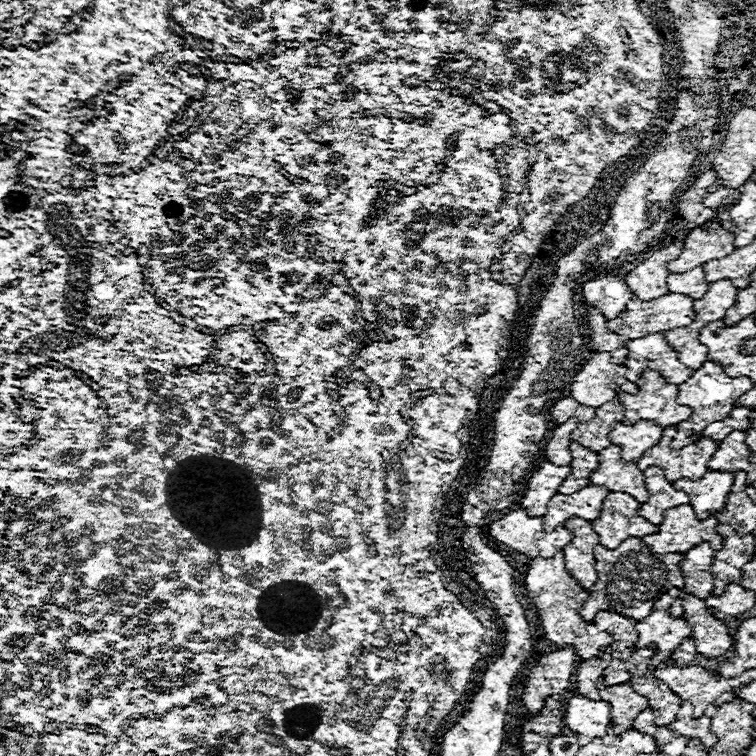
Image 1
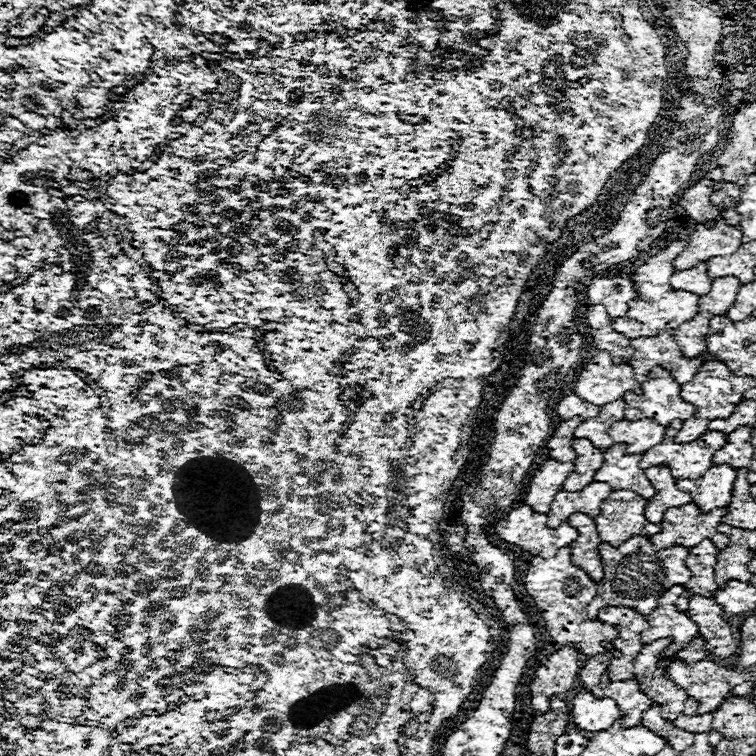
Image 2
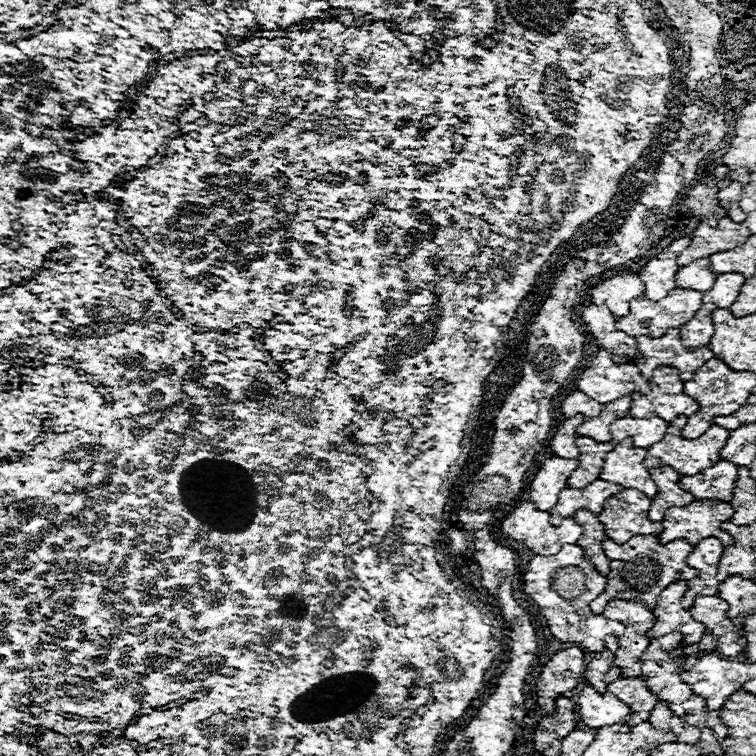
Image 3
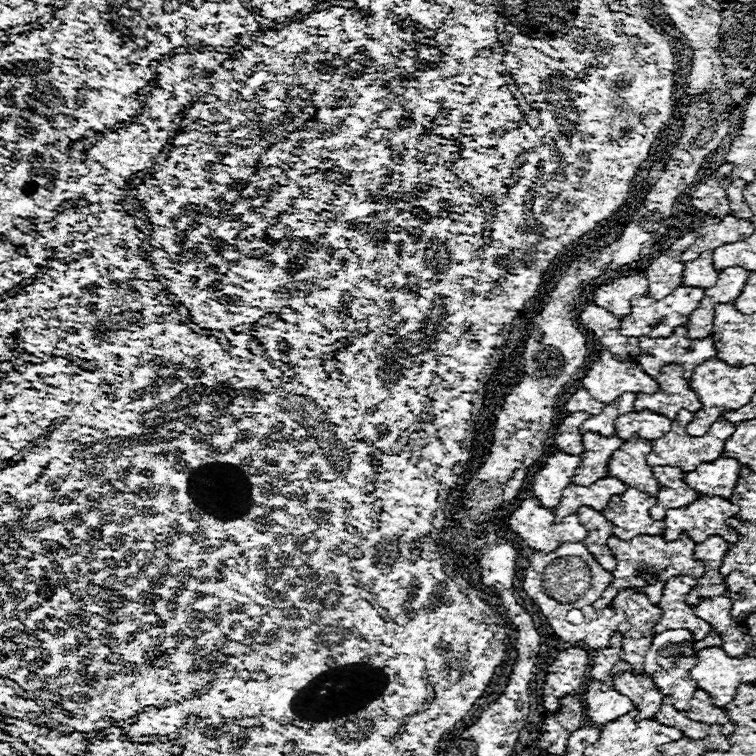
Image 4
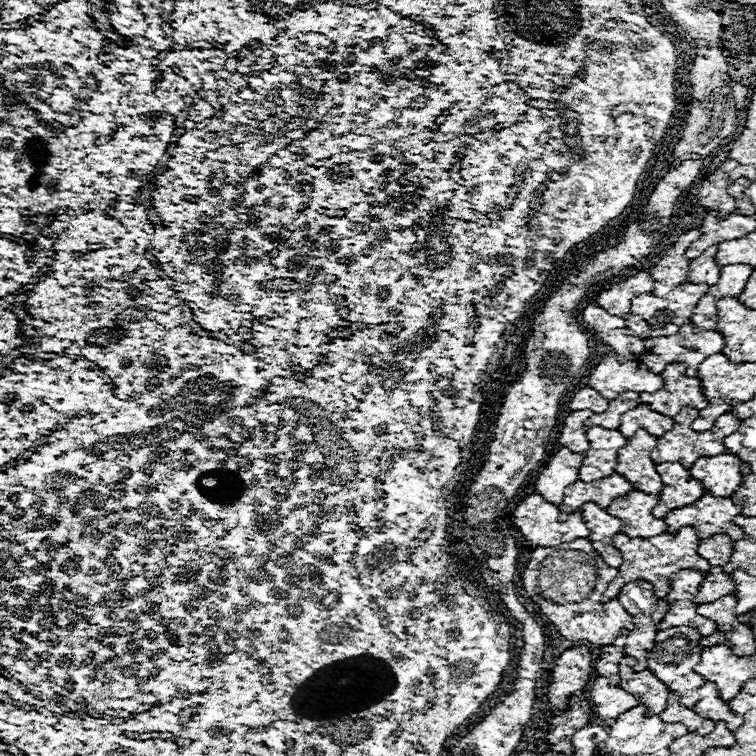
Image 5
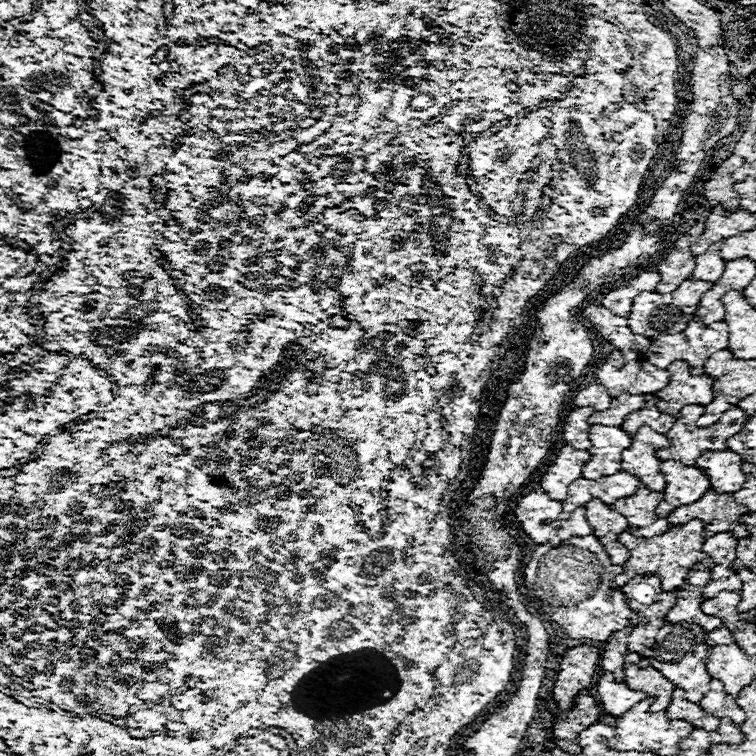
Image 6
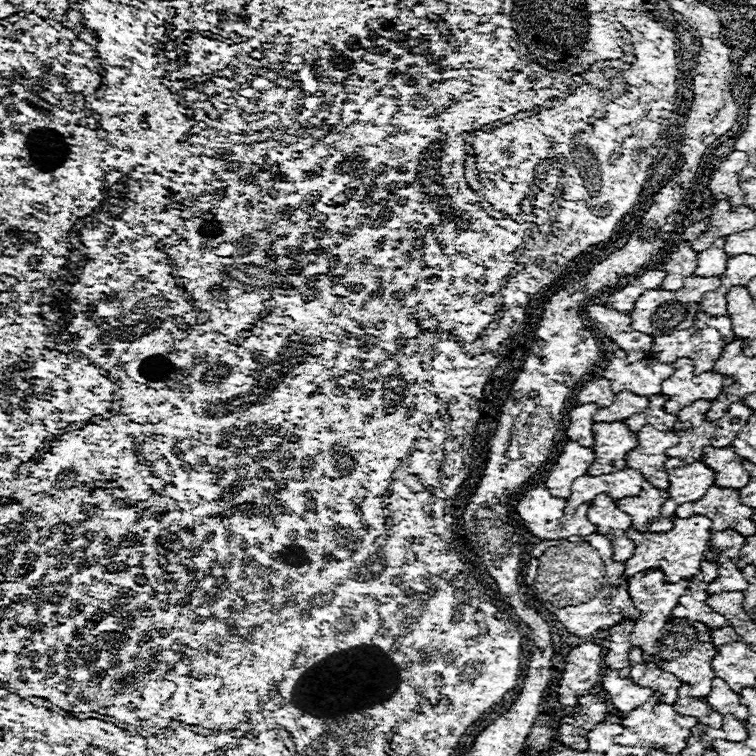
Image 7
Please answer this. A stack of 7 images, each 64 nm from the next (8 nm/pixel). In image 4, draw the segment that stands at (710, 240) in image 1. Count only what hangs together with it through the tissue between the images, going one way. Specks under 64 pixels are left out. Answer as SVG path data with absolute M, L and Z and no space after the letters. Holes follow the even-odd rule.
M706 216L700 228L696 230L694 244L682 252L682 262L696 260L706 250L716 250L722 244L732 244L754 234L754 228L748 220L738 220L734 216L724 216L722 220Z

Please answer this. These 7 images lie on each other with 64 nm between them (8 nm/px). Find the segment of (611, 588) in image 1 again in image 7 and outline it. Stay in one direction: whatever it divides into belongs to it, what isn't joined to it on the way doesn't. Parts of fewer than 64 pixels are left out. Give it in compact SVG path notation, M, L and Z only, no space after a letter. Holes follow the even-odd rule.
M692 516L686 520L674 520L674 528L670 532L660 532L660 534L642 534L636 530L628 530L628 538L636 542L636 550L632 558L624 564L624 580L630 580L634 574L644 572L644 570L662 570L666 576L666 582L680 582L684 578L692 578L700 570L700 562L716 562L716 554L708 550L708 540L710 540L710 526L708 518L704 516Z

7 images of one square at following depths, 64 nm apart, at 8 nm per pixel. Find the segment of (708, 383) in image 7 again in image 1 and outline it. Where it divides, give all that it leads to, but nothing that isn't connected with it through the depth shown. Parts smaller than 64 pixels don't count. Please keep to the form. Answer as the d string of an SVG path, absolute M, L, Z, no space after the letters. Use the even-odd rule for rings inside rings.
M646 370L640 374L638 392L636 394L626 394L620 392L616 398L624 406L624 424L634 424L638 420L654 420L658 426L674 426L686 420L692 410L688 406L682 406L676 402L678 386L664 382L664 378L654 372Z

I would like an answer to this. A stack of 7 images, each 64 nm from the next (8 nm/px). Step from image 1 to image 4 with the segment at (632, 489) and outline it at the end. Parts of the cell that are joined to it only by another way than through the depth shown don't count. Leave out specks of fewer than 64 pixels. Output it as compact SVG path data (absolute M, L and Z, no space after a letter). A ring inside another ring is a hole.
M638 438L624 440L608 462L608 476L618 478L628 488L636 486L638 490L656 496L658 482L652 478L652 468L646 464L646 456L650 454L650 450L652 446L646 440L638 440Z

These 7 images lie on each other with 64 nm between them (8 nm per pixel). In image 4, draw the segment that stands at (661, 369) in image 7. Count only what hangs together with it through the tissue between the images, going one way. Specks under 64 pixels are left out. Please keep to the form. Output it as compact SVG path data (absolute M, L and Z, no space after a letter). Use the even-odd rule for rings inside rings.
M604 350L582 378L582 388L590 390L592 398L600 402L614 402L624 392L652 394L658 384L636 362L618 362Z

